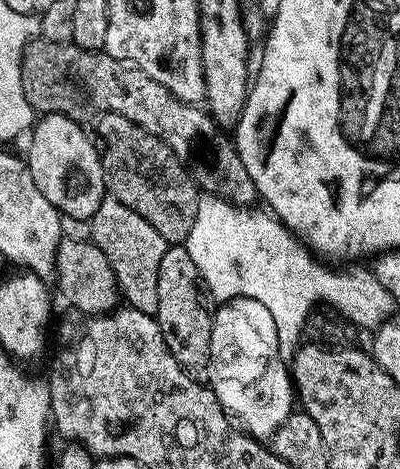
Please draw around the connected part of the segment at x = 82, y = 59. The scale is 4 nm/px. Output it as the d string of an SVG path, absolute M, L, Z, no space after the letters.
M37 39L24 48L22 55L22 91L26 91L26 99L37 114L57 113L81 123L91 122L105 113L117 113L130 119L138 127L150 131L158 139L162 139L174 151L179 161L183 161L185 169L198 182L205 194L221 197L233 205L252 207L257 204L258 194L254 187L254 179L250 179L250 171L240 158L233 138L228 137L223 128L212 120L211 116L200 105L191 105L177 99L162 83L150 79L135 64L119 61L109 53L94 49L80 49L71 43L54 43Z

